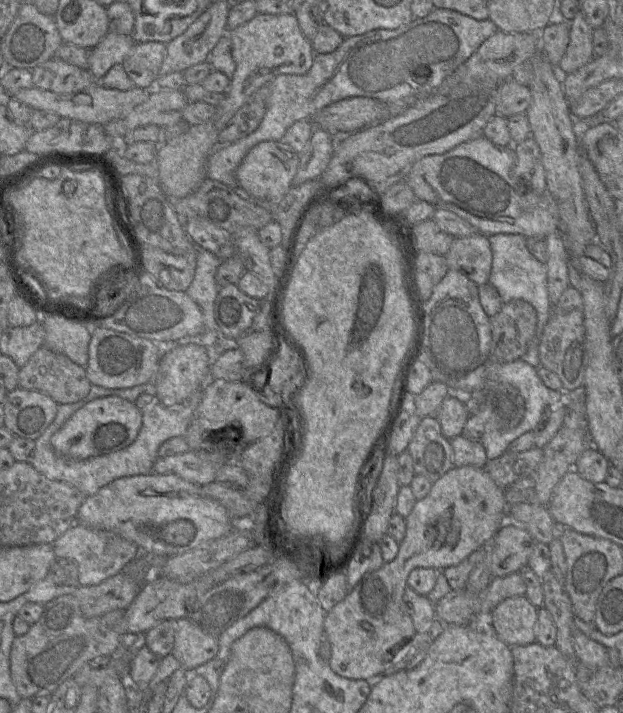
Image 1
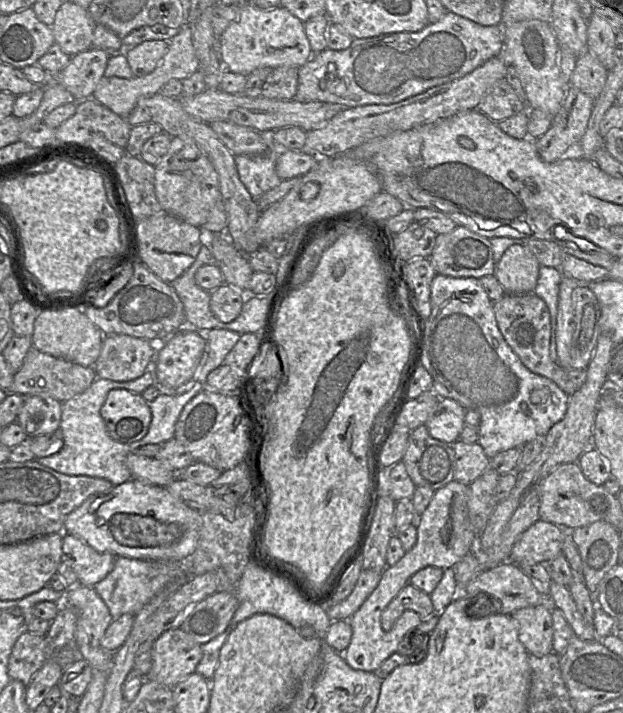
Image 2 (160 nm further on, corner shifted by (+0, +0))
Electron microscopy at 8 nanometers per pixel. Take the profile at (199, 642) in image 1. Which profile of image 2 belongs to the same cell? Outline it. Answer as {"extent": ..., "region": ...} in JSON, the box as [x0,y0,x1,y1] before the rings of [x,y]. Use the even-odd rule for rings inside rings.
{"extent":[146,628,202,687],"region":[[[173,628],[159,635],[152,646],[153,665],[146,679],[168,687],[194,673],[202,658],[201,645],[182,628]]]}

